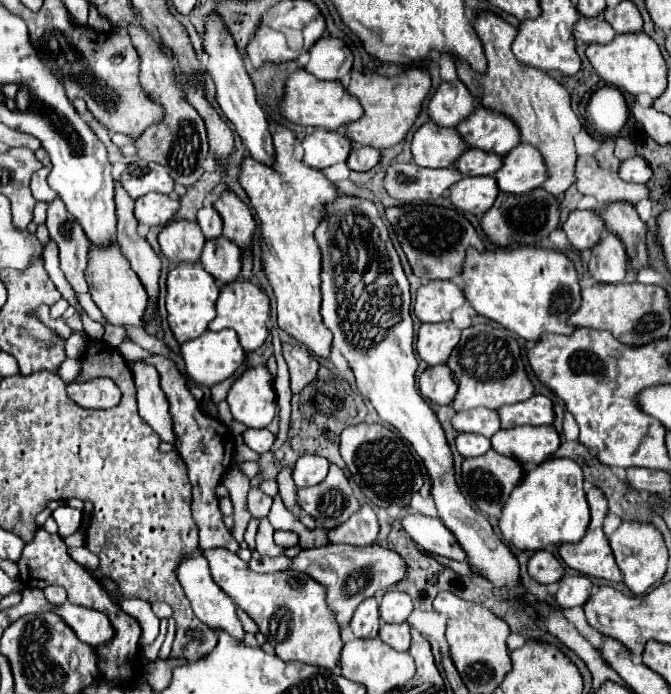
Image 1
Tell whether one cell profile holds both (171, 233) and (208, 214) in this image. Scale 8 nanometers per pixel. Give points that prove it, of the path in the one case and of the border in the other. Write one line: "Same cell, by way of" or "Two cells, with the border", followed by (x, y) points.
Two cells, with the border (196, 220), (197, 223), (200, 225), (201, 231), (203, 232), (203, 235), (205, 236), (206, 240)

